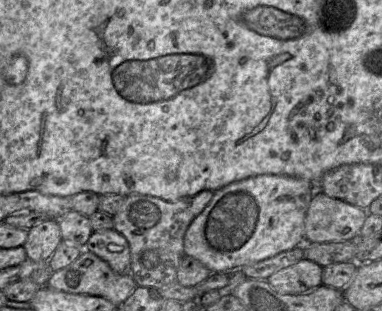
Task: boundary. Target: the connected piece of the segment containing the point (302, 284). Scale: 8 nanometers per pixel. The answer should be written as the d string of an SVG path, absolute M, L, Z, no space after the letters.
M303 258L278 270L266 280L279 293L301 294L322 285L322 271L322 266Z

